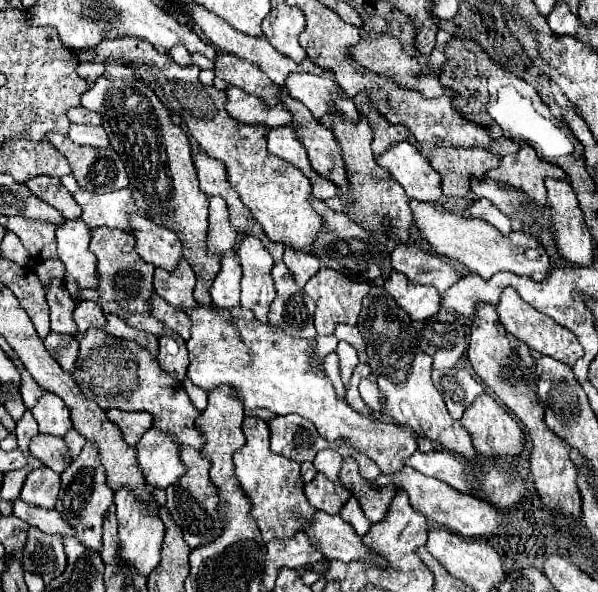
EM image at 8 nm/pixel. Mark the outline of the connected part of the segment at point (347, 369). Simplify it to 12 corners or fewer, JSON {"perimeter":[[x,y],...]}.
{"perimeter":[[339,342],[341,378],[347,386],[357,362],[357,350]]}

